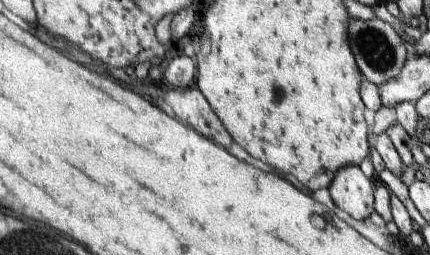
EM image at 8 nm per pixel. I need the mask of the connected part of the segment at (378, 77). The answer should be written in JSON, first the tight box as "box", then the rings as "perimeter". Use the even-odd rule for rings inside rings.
{"box":[348,17,408,86],"perimeter":[[[378,17],[367,21],[350,18],[348,21],[348,44],[354,54],[356,64],[364,78],[376,86],[386,84],[388,80],[394,80],[400,76],[408,60],[403,41],[389,23]]]}

